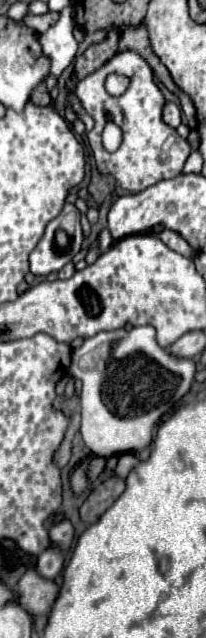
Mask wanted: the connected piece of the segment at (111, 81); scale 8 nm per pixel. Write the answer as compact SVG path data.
M113 73L106 78L105 88L110 95L120 96L126 91L129 83L127 77Z

